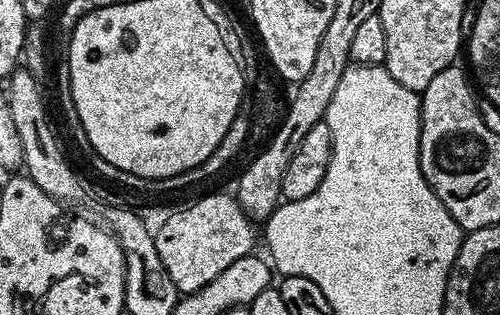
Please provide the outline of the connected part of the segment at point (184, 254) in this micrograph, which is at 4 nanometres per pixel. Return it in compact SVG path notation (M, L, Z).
M207 194L196 200L192 206L171 214L159 230L154 231L157 256L165 264L166 281L180 295L192 294L205 284L217 280L233 260L252 253L257 242L256 223L243 211L238 197L227 194Z

